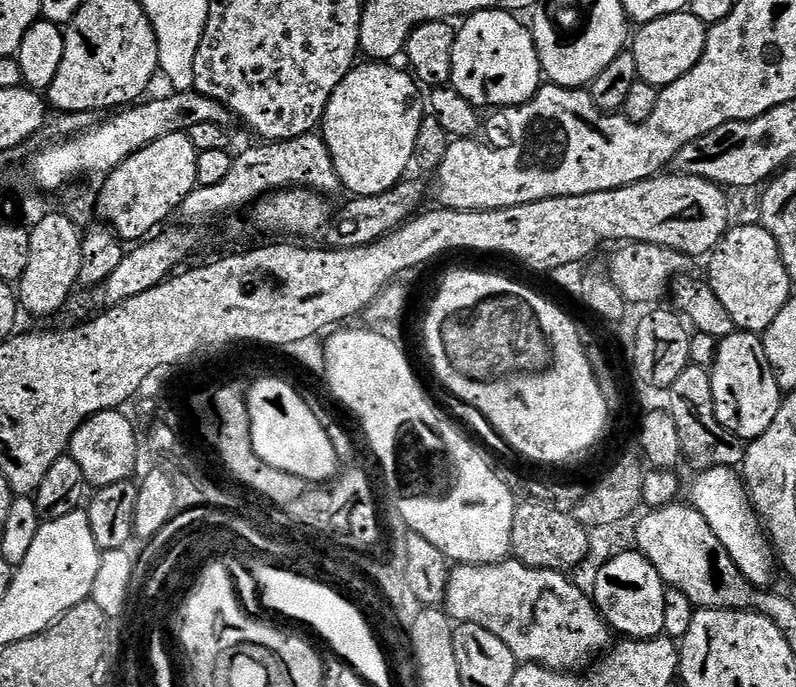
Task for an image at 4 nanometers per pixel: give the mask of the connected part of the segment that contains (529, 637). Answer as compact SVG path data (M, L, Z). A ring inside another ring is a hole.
M515 558L499 560L497 564L456 564L448 574L448 589L444 595L443 607L456 624L477 624L482 626L482 630L490 630L490 634L502 638L502 642L506 642L506 646L510 646L510 654L514 654L514 658L520 664L543 664L546 668L555 668L557 670L580 670L585 667L583 664L588 659L590 659L589 661L593 659L592 652L600 654L609 647L610 639L608 640L608 636L610 637L610 629L608 623L596 608L591 595L583 592L575 582L569 577L567 580L564 576L567 575L563 571L554 568L531 568Z

